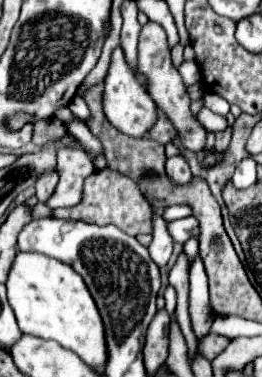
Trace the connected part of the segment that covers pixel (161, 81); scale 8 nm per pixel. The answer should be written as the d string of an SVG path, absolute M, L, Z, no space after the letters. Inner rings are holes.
M146 23L140 31L140 43L138 43L138 71L146 75L148 79L148 93L150 97L156 101L156 105L166 113L166 117L172 121L172 125L178 129L178 137L182 141L182 145L188 151L200 153L202 145L206 145L206 129L202 127L202 123L196 119L196 115L190 109L190 95L186 91L186 85L182 83L182 77L178 73L178 69L172 67L170 61L170 49L166 43L166 31L160 23Z

